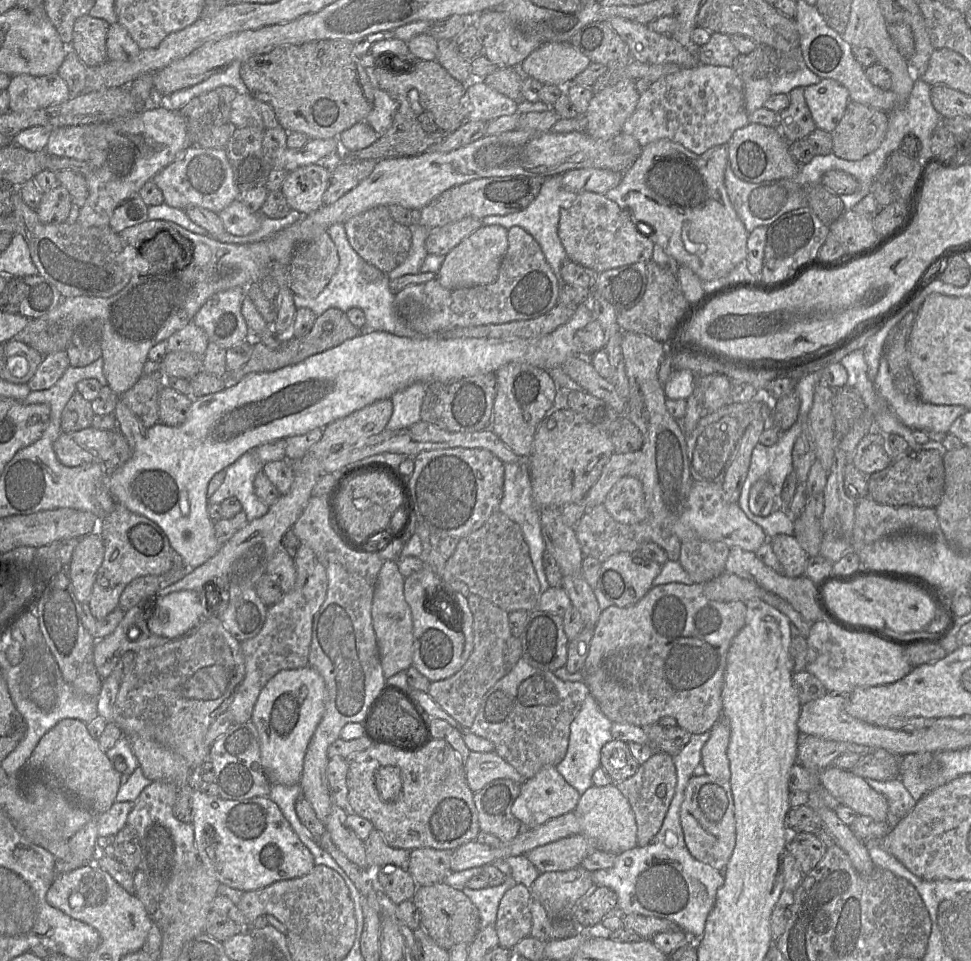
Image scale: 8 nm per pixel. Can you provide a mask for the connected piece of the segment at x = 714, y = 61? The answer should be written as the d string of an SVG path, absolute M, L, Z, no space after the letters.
M712 33L709 41L698 47L697 59L700 65L732 67L739 54L729 35Z

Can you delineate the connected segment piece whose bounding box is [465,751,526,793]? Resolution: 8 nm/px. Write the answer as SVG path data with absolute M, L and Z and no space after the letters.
M470 751L465 762L465 777L474 793L496 779L510 779L519 784L526 780L494 751Z

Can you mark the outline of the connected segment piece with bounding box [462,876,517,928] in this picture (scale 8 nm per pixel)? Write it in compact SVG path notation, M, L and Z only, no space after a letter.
M506 876L505 881L495 887L484 889L470 889L465 887L462 892L477 907L480 915L481 928L494 925L497 919L497 912L500 901L506 891L515 886L517 883L512 877Z

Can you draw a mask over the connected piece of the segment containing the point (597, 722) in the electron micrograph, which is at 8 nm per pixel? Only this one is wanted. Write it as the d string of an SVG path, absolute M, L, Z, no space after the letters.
M590 694L584 700L581 710L570 725L570 737L567 753L564 759L556 766L559 774L565 781L582 795L592 784L592 775L600 767L600 753L602 747L613 739L611 722L600 710L596 700Z

